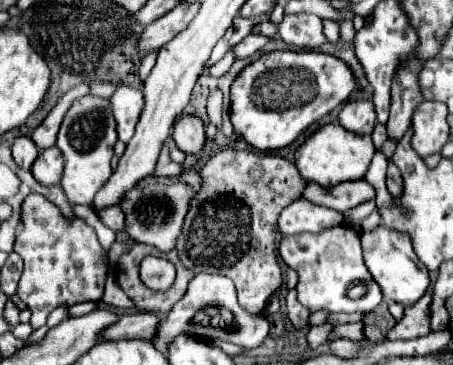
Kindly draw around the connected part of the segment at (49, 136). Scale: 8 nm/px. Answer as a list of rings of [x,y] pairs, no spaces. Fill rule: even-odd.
[[[81,84],[81,86],[75,86],[73,90],[69,90],[65,96],[61,96],[55,104],[55,108],[47,114],[47,118],[35,128],[35,132],[31,134],[33,142],[37,144],[37,148],[51,148],[55,146],[55,140],[57,140],[57,130],[69,110],[69,106],[73,104],[73,100],[85,96],[89,92],[89,86],[87,84]]]

